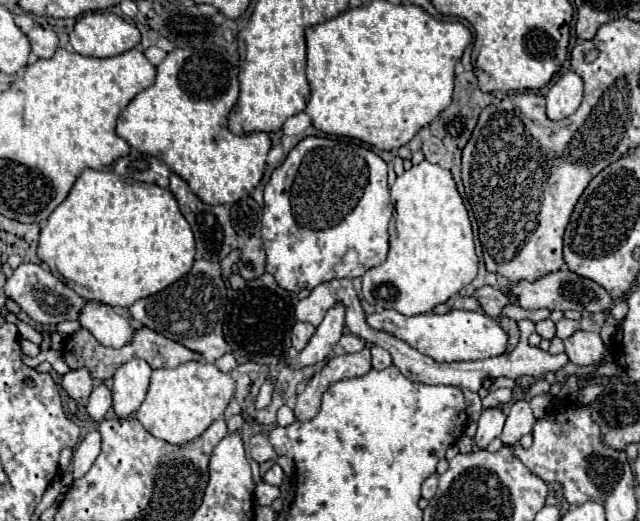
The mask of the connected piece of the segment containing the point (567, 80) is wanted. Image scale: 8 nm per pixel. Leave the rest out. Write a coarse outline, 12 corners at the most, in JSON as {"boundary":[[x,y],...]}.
{"boundary":[[570,69],[546,93],[550,119],[582,103],[582,79]]}

